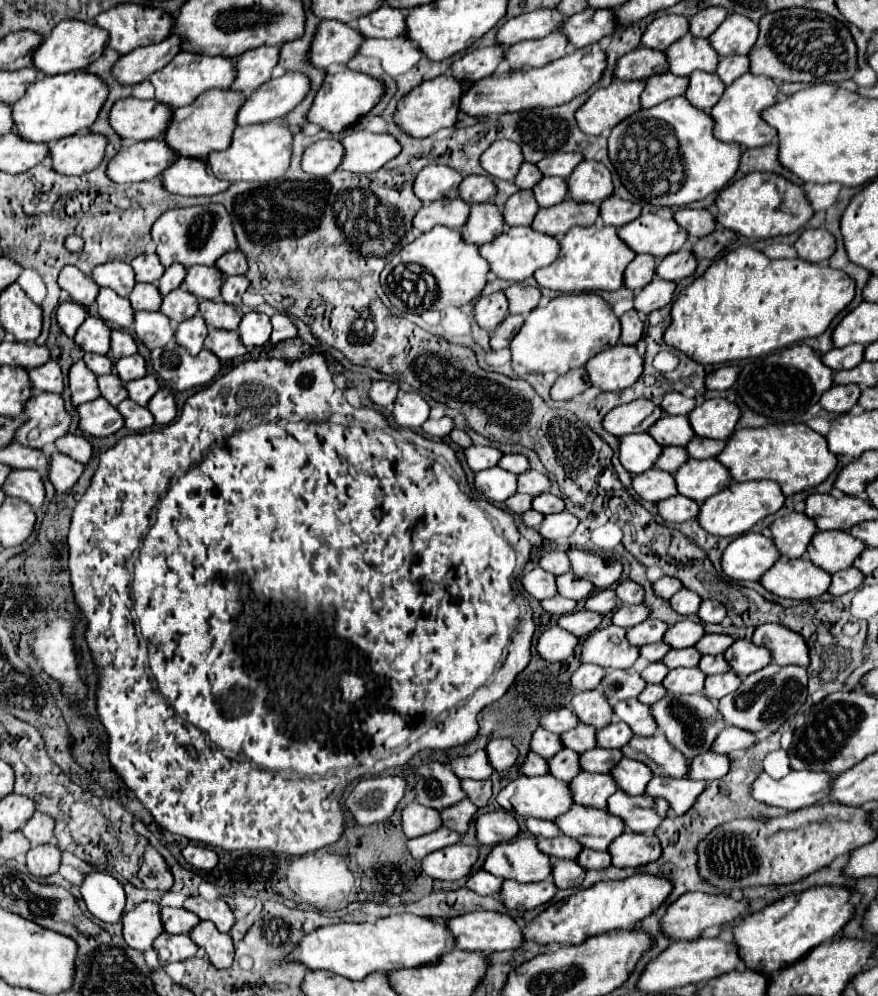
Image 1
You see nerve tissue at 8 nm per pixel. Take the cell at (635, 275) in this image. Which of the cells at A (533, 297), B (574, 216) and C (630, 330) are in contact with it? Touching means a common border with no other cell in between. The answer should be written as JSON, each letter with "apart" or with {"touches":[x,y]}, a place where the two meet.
{"A":"apart","B":"apart","C":"apart"}

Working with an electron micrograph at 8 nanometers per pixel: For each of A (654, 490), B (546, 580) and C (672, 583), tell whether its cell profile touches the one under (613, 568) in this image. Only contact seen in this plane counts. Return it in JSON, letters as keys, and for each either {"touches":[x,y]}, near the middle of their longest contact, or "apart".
{"A":"apart","B":"apart","C":"apart"}

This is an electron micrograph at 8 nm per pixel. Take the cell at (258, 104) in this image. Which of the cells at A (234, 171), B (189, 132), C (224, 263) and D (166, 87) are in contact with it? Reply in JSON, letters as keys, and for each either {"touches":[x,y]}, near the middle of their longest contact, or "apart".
{"A":{"touches":[255,123]},"B":{"touches":[239,109]},"C":"apart","D":"apart"}

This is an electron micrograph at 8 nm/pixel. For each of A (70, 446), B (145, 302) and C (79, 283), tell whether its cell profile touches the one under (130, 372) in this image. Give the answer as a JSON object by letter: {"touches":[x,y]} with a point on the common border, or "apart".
{"A":"apart","B":"apart","C":"apart"}

